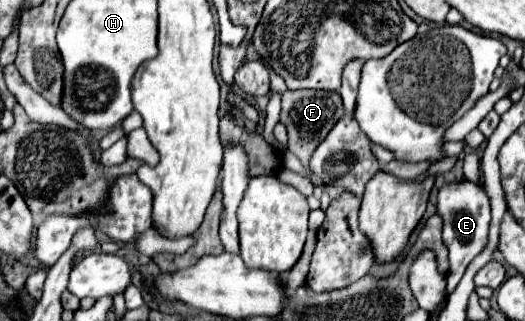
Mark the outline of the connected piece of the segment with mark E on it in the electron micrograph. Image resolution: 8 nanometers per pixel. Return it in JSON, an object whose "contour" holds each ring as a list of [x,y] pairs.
{"contour":[[[449,183],[439,191],[437,213],[443,217],[443,243],[449,249],[449,273],[447,273],[447,293],[453,293],[461,281],[467,265],[485,249],[489,223],[491,223],[491,205],[485,191],[471,183]]]}

